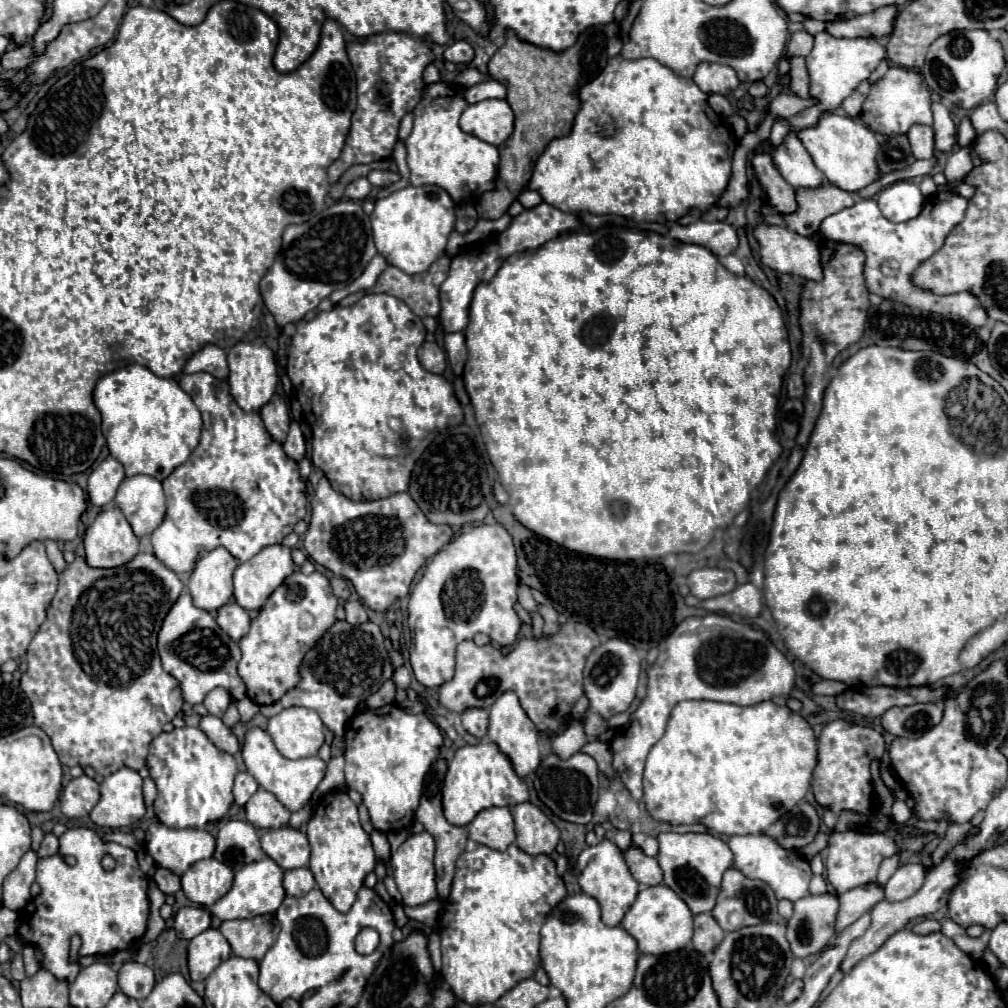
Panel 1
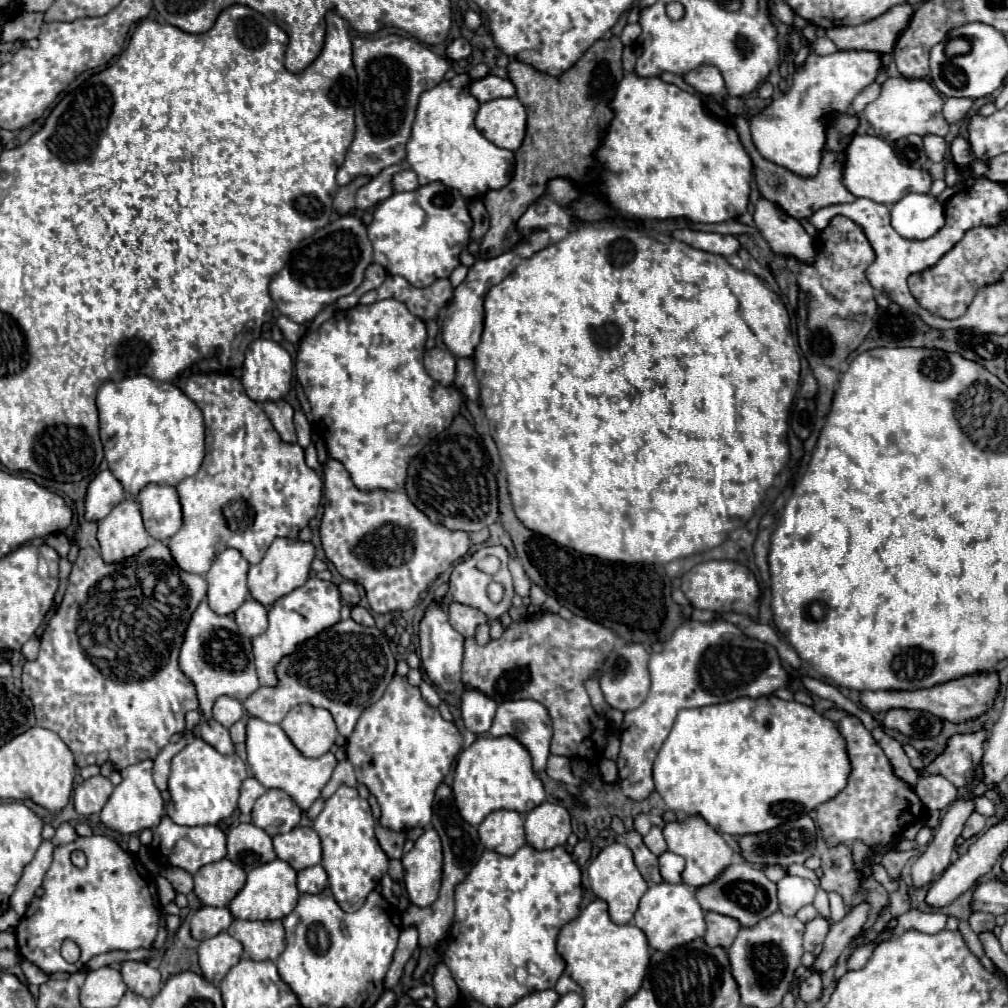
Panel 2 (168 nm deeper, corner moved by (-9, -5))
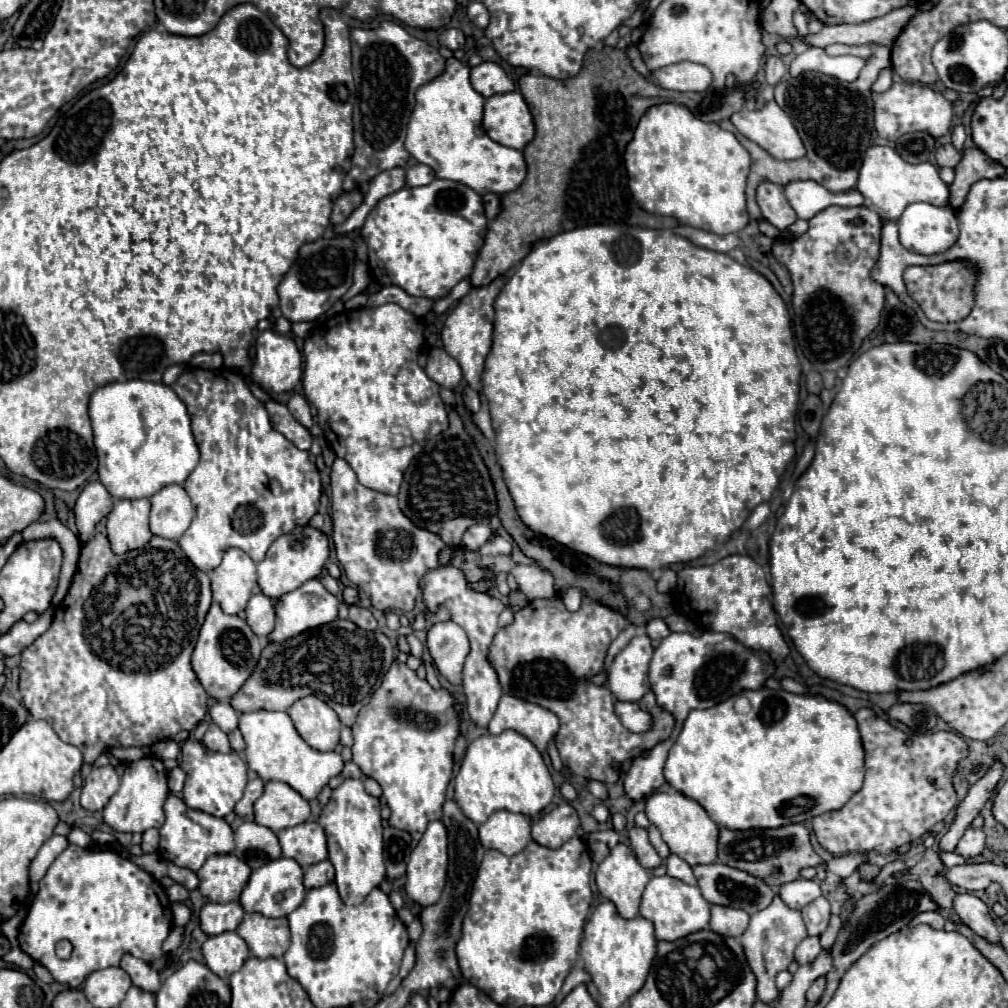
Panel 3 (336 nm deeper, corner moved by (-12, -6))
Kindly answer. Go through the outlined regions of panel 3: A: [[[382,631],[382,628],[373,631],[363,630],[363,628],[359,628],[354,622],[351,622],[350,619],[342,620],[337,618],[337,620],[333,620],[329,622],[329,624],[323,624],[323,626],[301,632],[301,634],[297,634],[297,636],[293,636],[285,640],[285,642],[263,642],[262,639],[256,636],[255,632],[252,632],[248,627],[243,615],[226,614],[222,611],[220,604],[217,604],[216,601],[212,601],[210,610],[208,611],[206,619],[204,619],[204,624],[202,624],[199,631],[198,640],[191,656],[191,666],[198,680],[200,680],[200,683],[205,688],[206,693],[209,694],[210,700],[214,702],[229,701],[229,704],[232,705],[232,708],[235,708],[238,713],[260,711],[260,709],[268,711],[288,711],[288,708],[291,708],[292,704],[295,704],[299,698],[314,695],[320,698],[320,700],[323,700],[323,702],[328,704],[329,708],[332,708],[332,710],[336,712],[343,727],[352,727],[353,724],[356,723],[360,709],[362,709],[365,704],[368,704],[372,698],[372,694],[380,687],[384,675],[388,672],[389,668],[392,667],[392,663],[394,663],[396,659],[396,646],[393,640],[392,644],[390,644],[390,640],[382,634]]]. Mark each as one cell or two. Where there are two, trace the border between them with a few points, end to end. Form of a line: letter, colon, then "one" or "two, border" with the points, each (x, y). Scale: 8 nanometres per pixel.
A: two, border (264, 642), (251, 674), (229, 700)

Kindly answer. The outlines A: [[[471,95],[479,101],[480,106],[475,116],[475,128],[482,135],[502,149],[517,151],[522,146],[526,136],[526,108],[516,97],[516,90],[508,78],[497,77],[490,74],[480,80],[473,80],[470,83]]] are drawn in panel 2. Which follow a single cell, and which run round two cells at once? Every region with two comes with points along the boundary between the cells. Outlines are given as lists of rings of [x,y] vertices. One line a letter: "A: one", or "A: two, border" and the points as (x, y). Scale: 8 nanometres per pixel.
A: two, border (515, 97), (493, 98), (480, 104)

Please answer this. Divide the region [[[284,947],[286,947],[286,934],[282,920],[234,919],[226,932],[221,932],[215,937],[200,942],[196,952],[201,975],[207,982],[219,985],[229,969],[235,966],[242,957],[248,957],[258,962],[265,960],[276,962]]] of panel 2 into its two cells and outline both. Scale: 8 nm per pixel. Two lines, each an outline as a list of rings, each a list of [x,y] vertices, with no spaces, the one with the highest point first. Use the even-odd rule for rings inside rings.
[[[234,919],[226,932],[241,942],[245,957],[253,961],[276,962],[286,947],[282,920]]]
[[[227,932],[200,942],[196,952],[201,975],[214,985],[219,985],[229,969],[245,957],[241,942]]]

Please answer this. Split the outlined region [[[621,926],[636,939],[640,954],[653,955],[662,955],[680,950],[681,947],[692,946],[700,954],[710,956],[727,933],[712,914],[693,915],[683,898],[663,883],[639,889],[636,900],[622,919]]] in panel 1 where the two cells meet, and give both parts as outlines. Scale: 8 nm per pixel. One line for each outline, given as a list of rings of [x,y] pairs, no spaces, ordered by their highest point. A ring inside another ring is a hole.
[[[660,883],[658,886],[639,889],[636,900],[622,919],[621,926],[636,939],[640,954],[662,955],[690,946],[694,933],[693,912],[672,888]]]
[[[710,913],[693,915],[693,929],[690,946],[707,956],[713,953],[727,933]]]

